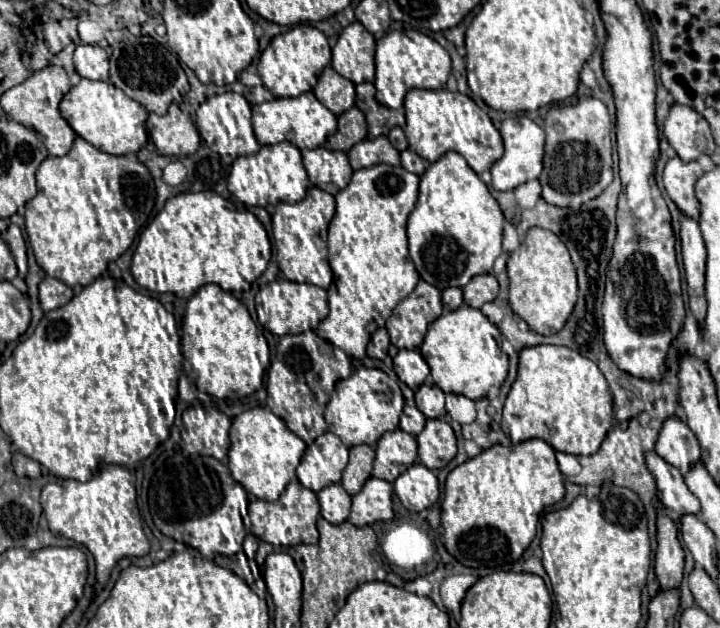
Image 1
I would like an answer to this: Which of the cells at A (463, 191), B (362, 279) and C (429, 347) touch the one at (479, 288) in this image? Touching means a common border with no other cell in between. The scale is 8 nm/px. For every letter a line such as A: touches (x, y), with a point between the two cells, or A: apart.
A: touches (477, 275)
B: apart
C: touches (471, 306)

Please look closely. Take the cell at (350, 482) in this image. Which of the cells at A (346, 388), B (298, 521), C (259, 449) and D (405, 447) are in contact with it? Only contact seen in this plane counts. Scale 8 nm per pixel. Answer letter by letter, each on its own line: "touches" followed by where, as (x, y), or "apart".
A: touches (362, 443)
B: apart
C: apart
D: touches (373, 462)

